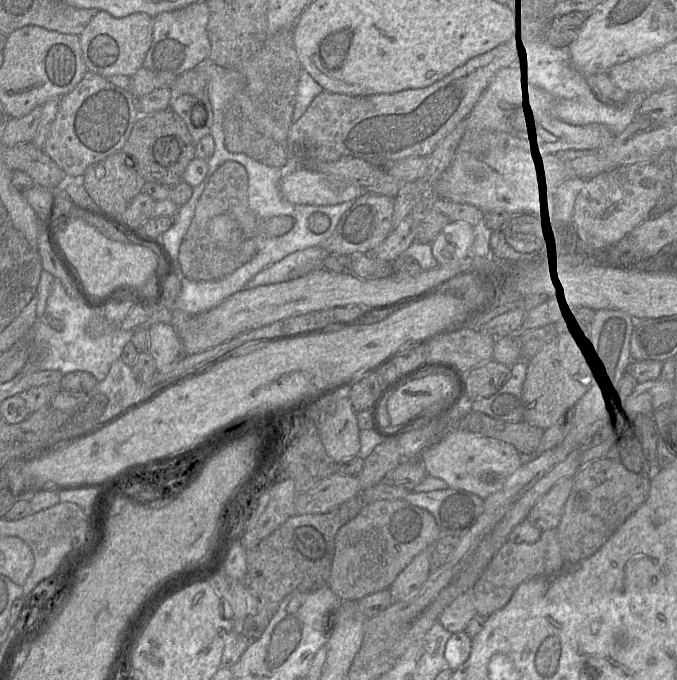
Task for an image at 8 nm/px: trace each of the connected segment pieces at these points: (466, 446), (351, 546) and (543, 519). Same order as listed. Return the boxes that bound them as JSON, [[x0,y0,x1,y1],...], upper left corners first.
[[420,429,525,499],[328,499,441,601],[527,478,573,532]]

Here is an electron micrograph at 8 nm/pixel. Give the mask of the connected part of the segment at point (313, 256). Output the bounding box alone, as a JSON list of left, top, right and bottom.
[244,246,328,288]

